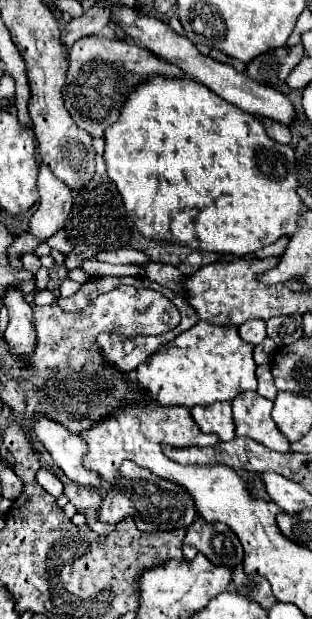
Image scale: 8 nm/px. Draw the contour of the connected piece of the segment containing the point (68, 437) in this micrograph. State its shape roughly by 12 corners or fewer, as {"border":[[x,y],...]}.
{"border":[[46,414],[34,432],[54,464],[76,484],[98,488],[100,476],[82,466],[84,438]]}

